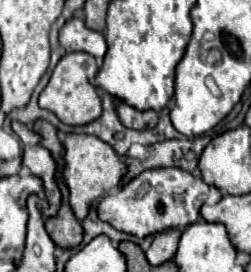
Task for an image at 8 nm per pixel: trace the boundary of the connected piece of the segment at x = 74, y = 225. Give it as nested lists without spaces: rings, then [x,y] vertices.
[[[68,198],[62,200],[62,208],[60,208],[58,216],[46,220],[46,230],[48,230],[50,238],[62,248],[74,248],[82,242],[84,228],[80,224],[80,220],[76,220]]]

